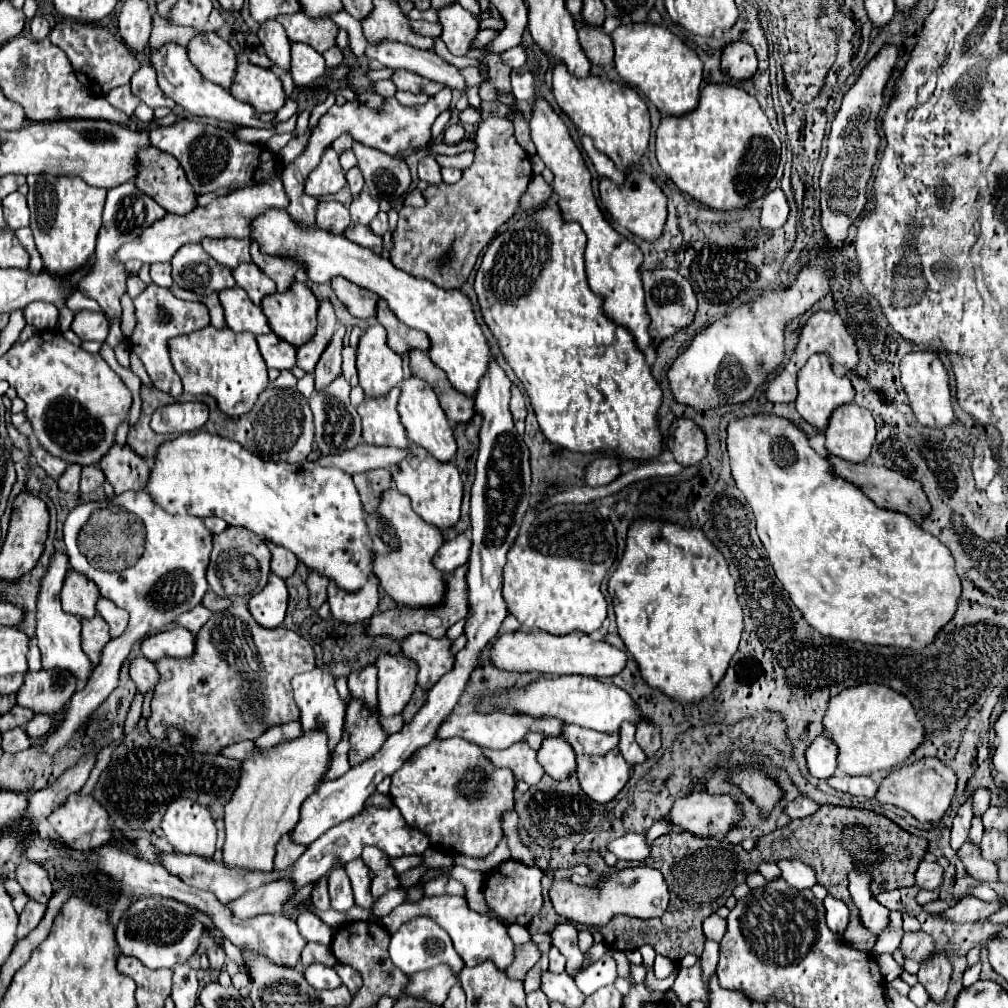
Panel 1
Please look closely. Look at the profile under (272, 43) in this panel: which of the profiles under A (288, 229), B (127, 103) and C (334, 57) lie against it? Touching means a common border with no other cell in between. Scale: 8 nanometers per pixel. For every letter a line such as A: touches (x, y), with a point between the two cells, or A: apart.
A: apart
B: apart
C: apart

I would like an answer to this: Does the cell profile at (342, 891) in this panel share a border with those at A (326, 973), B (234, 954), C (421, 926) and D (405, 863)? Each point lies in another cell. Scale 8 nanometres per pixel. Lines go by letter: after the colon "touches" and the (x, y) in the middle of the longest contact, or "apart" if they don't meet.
A: apart
B: apart
C: apart
D: apart

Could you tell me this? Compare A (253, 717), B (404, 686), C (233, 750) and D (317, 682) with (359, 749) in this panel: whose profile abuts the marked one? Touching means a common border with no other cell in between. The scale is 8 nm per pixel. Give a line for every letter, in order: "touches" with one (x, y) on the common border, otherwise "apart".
A: apart
B: touches (379, 712)
C: apart
D: touches (344, 716)

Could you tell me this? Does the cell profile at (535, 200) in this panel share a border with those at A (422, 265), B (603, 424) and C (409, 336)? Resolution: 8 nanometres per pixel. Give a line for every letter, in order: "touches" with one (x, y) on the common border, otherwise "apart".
A: touches (524, 191)
B: touches (539, 206)
C: apart

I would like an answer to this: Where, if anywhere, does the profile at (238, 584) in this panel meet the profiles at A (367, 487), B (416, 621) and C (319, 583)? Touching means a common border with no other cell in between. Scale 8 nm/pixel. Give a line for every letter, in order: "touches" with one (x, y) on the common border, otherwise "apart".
A: apart
B: apart
C: apart

